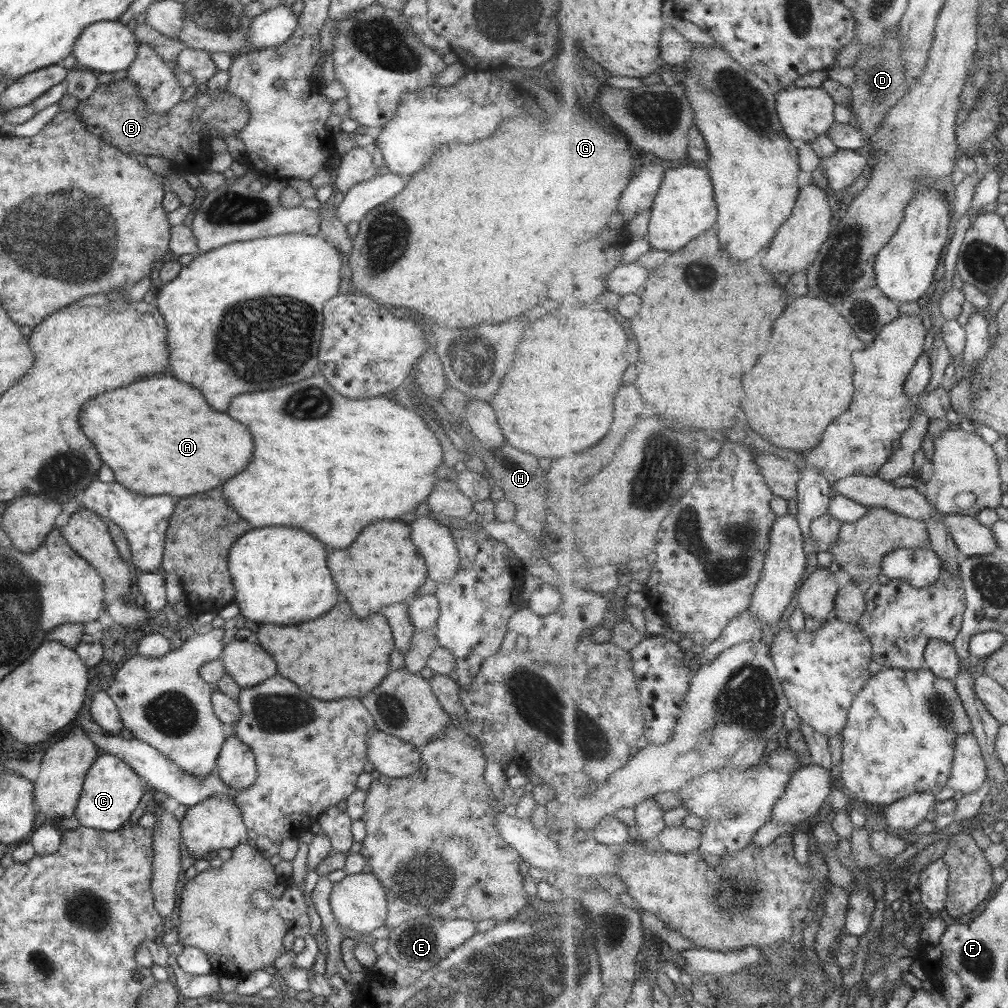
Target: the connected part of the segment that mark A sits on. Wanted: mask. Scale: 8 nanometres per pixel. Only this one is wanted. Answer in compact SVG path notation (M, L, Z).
M161 374L83 402L83 408L79 410L79 426L97 450L101 462L111 468L115 482L143 496L169 494L175 498L215 488L243 470L253 450L251 436L243 424L221 412L213 412L195 388Z

